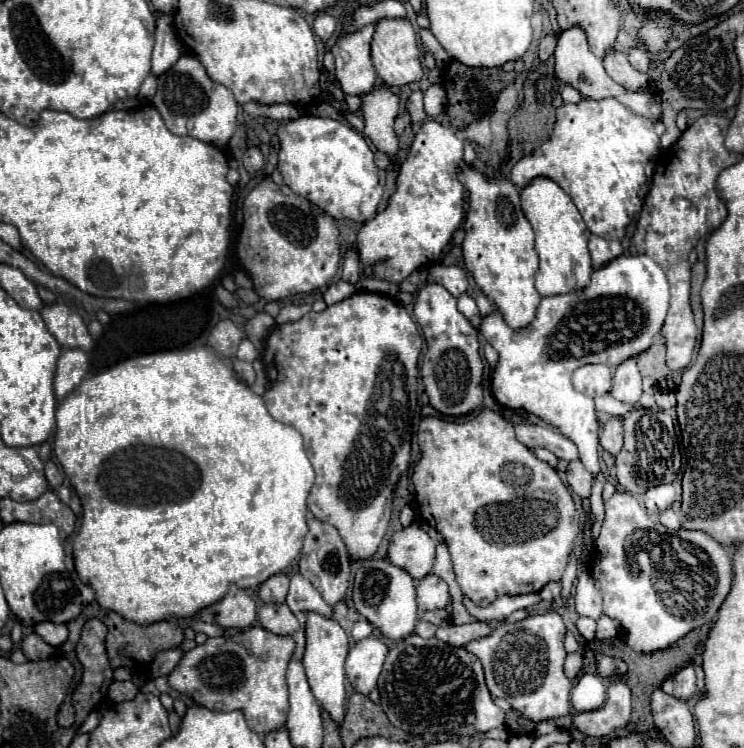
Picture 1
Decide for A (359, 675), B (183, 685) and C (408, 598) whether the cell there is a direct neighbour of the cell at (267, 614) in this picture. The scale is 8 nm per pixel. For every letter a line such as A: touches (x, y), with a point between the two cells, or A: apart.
A: apart
B: touches (272, 631)
C: apart

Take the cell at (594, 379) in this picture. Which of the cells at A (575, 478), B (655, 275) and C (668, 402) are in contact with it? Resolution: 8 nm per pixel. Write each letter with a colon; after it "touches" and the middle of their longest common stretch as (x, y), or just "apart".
A: apart
B: touches (575, 387)
C: apart

